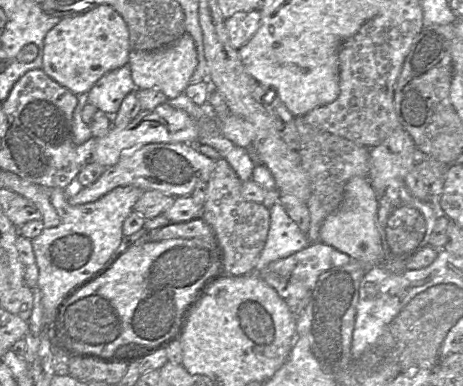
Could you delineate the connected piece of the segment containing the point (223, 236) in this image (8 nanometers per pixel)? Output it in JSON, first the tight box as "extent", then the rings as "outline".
{"extent":[199,157,270,276],"outline":[[[222,157],[218,159],[208,180],[205,202],[199,214],[213,229],[215,241],[220,248],[222,266],[218,274],[243,276],[255,273],[257,261],[267,240],[270,211],[263,202],[245,200],[241,187],[242,181],[227,160]]]}

